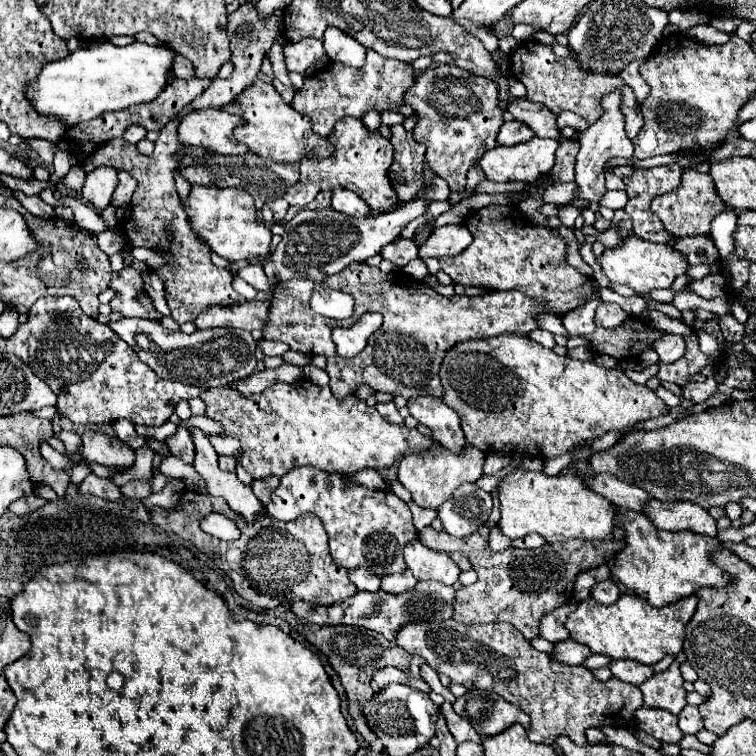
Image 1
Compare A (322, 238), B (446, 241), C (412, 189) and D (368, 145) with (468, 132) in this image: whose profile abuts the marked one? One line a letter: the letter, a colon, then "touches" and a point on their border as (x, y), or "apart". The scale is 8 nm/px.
A: touches (445, 181)
B: apart
C: touches (420, 142)
D: apart

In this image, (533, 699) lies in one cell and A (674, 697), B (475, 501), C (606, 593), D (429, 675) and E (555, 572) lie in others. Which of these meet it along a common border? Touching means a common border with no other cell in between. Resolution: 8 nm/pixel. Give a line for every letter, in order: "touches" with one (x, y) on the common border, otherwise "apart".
A: touches (641, 694)
B: apart
C: apart
D: touches (432, 667)
E: touches (493, 622)

